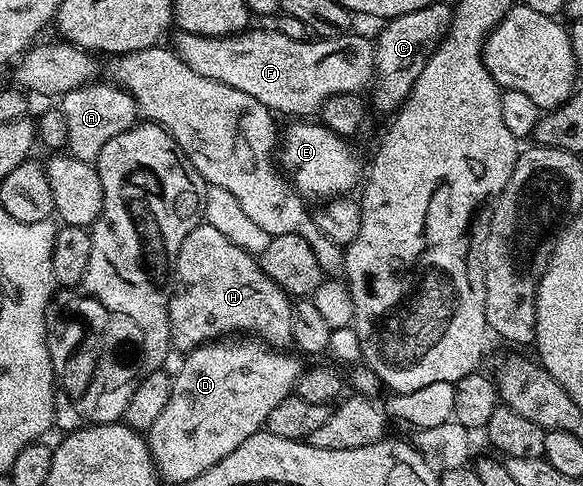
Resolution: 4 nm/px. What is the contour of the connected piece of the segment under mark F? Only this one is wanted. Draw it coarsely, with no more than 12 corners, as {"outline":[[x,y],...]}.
{"outline":[[178,31],[195,74],[313,118],[375,80],[365,36]]}

